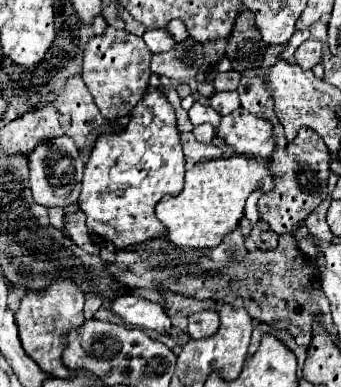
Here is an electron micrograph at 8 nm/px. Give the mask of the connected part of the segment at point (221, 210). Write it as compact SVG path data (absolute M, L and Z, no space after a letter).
M244 157L200 161L186 171L184 189L178 195L164 195L160 199L156 205L156 217L164 223L170 241L176 247L212 249L220 243L228 229L238 225L244 215L244 203L258 185L262 191L272 189L272 177L266 169L266 163L262 165Z

